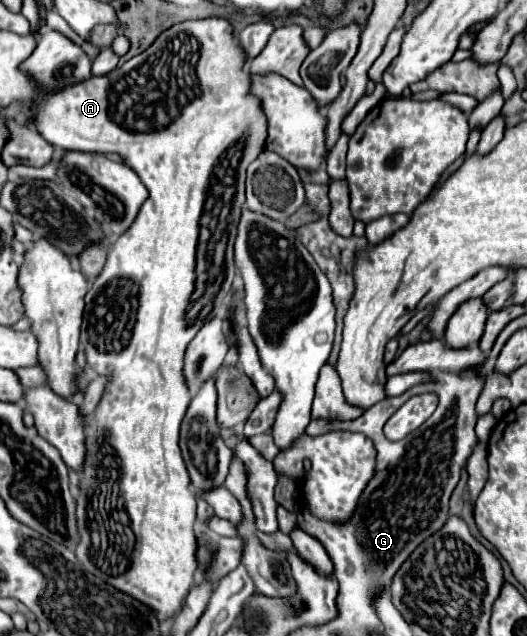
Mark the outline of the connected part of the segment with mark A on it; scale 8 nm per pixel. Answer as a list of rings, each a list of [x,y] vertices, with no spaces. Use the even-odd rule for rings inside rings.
[[[206,18],[206,20],[190,20],[182,24],[174,24],[172,28],[164,30],[158,40],[144,52],[128,60],[126,64],[118,66],[114,72],[106,76],[92,76],[86,82],[80,82],[76,86],[70,86],[66,90],[60,90],[58,94],[40,94],[40,100],[36,102],[36,118],[34,126],[36,130],[52,144],[60,148],[74,148],[74,150],[84,150],[84,152],[98,152],[98,154],[112,154],[118,152],[124,158],[124,164],[136,170],[140,176],[142,184],[148,188],[148,200],[142,204],[136,220],[132,222],[130,230],[126,234],[118,236],[114,246],[108,252],[106,266],[102,268],[102,274],[98,274],[94,286],[86,294],[86,308],[84,308],[84,322],[82,322],[82,334],[80,334],[80,344],[86,350],[86,362],[98,372],[98,374],[108,374],[112,376],[112,384],[108,386],[108,392],[102,396],[102,402],[94,414],[94,418],[86,424],[86,464],[84,464],[84,474],[80,476],[80,494],[76,498],[78,502],[78,532],[80,532],[80,544],[76,548],[78,560],[84,564],[84,568],[102,578],[104,582],[112,584],[114,588],[134,596],[136,600],[148,604],[154,612],[158,612],[160,620],[168,620],[174,616],[182,600],[194,582],[196,576],[196,536],[194,536],[194,522],[196,522],[196,496],[190,492],[190,476],[186,470],[186,464],[182,462],[180,446],[178,446],[178,434],[180,434],[180,424],[186,414],[186,406],[190,406],[190,392],[184,384],[182,378],[182,358],[188,342],[196,336],[196,332],[216,316],[224,316],[226,312],[226,298],[232,292],[232,280],[234,280],[234,238],[236,238],[236,226],[238,218],[244,206],[244,178],[246,178],[246,168],[248,164],[258,158],[258,154],[264,150],[266,142],[266,116],[260,110],[260,104],[256,98],[250,96],[250,78],[244,72],[246,56],[236,44],[232,36],[232,26],[222,20],[222,18]],[[204,214],[204,224],[206,224],[206,236],[220,234],[218,242],[214,242],[214,250],[218,250],[218,258],[214,252],[214,266],[216,274],[210,278],[210,288],[200,288],[198,290],[198,238],[200,238],[200,222]]]

